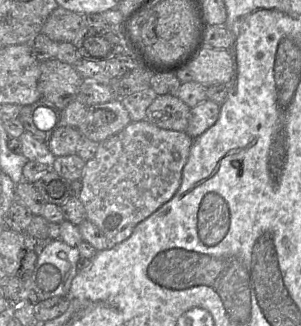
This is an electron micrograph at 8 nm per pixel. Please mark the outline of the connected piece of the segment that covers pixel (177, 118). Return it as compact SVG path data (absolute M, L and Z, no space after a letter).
M157 95L146 110L146 121L161 129L186 132L190 109L176 95Z

